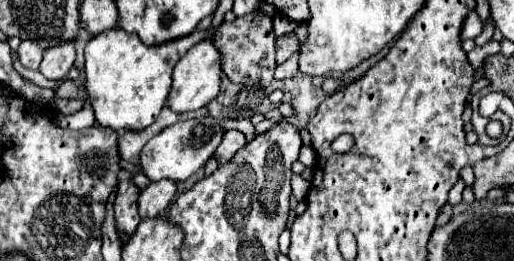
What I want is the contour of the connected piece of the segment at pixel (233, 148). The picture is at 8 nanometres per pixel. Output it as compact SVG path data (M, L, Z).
M234 129L226 131L222 143L218 145L218 151L214 153L214 159L216 159L218 167L222 167L224 163L228 163L230 157L232 157L240 147L244 147L244 145L246 145L246 137L244 137L242 131L234 131Z

